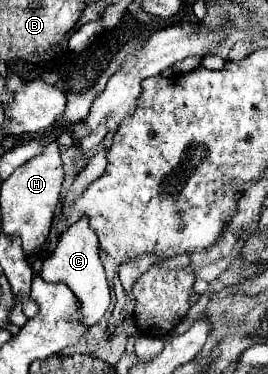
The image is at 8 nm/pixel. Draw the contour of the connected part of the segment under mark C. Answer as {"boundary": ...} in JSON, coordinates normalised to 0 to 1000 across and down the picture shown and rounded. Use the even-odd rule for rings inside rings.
{"boundary":[[[325,578],[310,588],[287,588],[265,610],[250,610],[205,658],[205,668],[160,695],[160,722],[153,738],[168,754],[243,754],[280,791],[302,807],[302,845],[295,856],[317,872],[362,866],[399,818],[407,818],[407,759],[392,743],[392,722],[369,690],[369,658],[362,658],[362,631],[325,599]]]}

